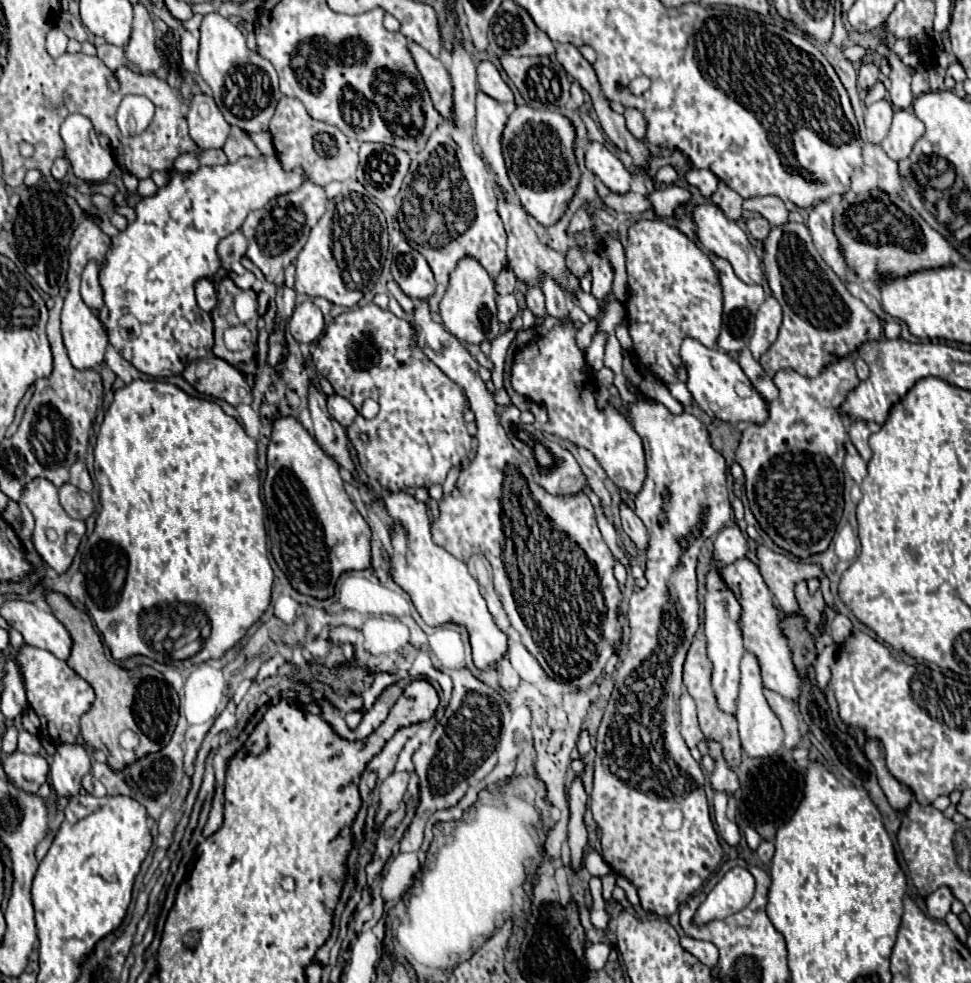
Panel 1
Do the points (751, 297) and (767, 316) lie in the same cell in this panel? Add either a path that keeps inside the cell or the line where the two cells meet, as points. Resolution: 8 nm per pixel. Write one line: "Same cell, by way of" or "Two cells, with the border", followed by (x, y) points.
Two cells, with the border (749, 349), (749, 343), (752, 339), (753, 331), (755, 330), (755, 317), (758, 313), (758, 310), (760, 309), (760, 306), (765, 302), (767, 294)

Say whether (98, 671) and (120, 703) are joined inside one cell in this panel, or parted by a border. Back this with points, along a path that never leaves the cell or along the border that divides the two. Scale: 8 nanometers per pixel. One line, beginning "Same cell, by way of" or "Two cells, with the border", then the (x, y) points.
Same cell, by way of (113, 681)

